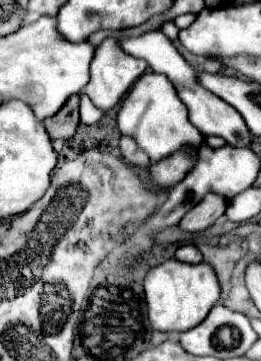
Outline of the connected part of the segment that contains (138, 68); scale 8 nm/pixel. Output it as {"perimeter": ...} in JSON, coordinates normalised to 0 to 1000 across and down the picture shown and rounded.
{"perimeter":[[[414,102],[368,136],[368,152],[352,163],[352,180],[345,180],[345,230],[314,247],[314,258],[337,263],[383,307],[421,307],[475,269],[475,258],[513,235],[513,224],[529,224],[529,213],[559,197],[559,186],[567,186],[559,169],[513,163],[506,152],[475,147],[460,136],[452,114]]]}

